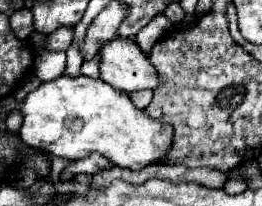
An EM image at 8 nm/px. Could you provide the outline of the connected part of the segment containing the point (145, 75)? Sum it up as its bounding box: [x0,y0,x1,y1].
[98,38,158,92]

